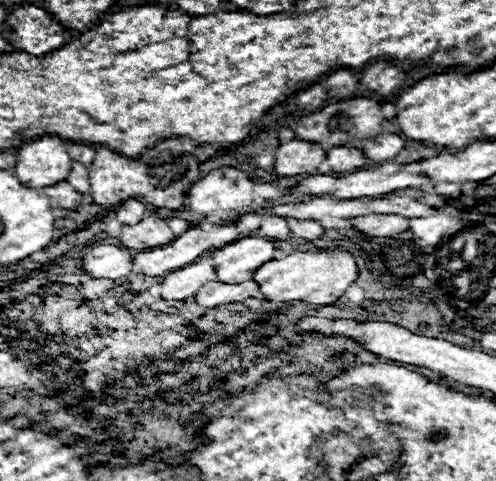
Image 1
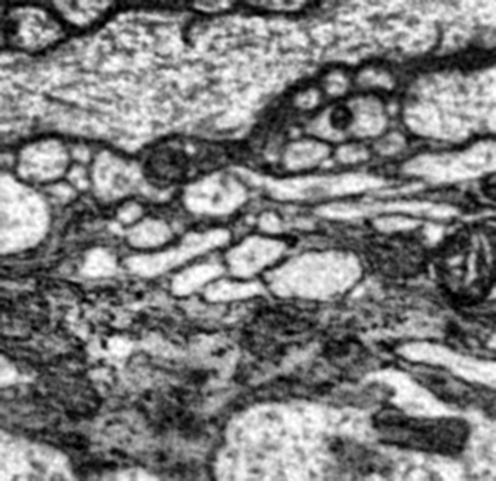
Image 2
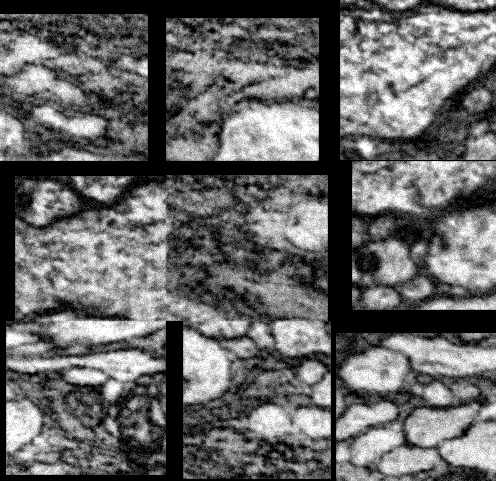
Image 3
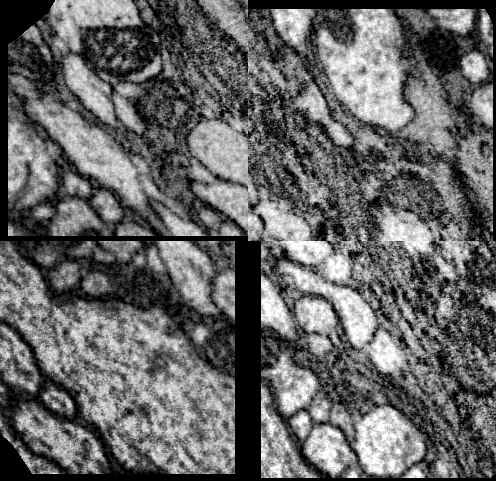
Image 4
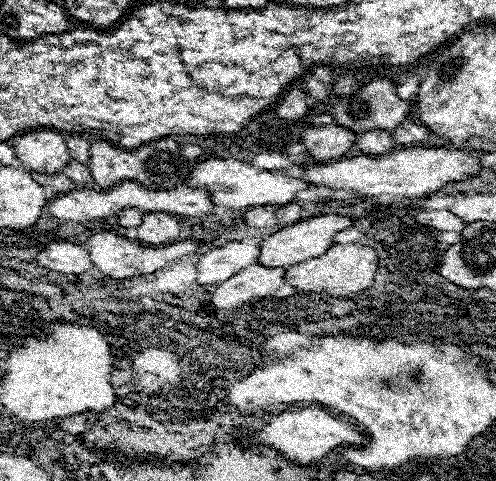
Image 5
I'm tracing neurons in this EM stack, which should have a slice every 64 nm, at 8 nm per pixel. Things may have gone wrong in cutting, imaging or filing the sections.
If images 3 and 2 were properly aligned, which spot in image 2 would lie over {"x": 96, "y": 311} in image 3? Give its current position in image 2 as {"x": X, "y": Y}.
{"x": 82, "y": 136}

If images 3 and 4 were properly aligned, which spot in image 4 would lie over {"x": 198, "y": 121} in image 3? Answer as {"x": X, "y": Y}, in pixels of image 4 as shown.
{"x": 409, "y": 160}

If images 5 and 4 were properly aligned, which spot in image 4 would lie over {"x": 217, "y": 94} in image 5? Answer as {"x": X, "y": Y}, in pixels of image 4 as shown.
{"x": 143, "y": 351}

